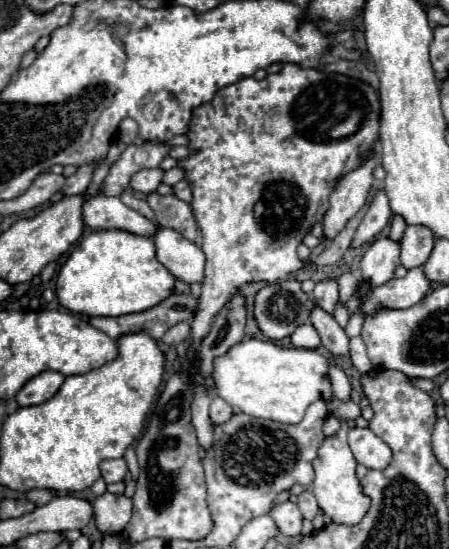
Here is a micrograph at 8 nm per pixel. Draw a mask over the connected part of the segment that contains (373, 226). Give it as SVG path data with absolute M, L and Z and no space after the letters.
M379 189L375 193L375 197L373 197L373 201L371 201L371 205L369 205L369 209L367 209L367 213L365 213L365 217L363 217L351 245L359 247L359 245L371 241L389 223L391 215L393 215L393 211L389 207L389 199L387 199L385 191Z

